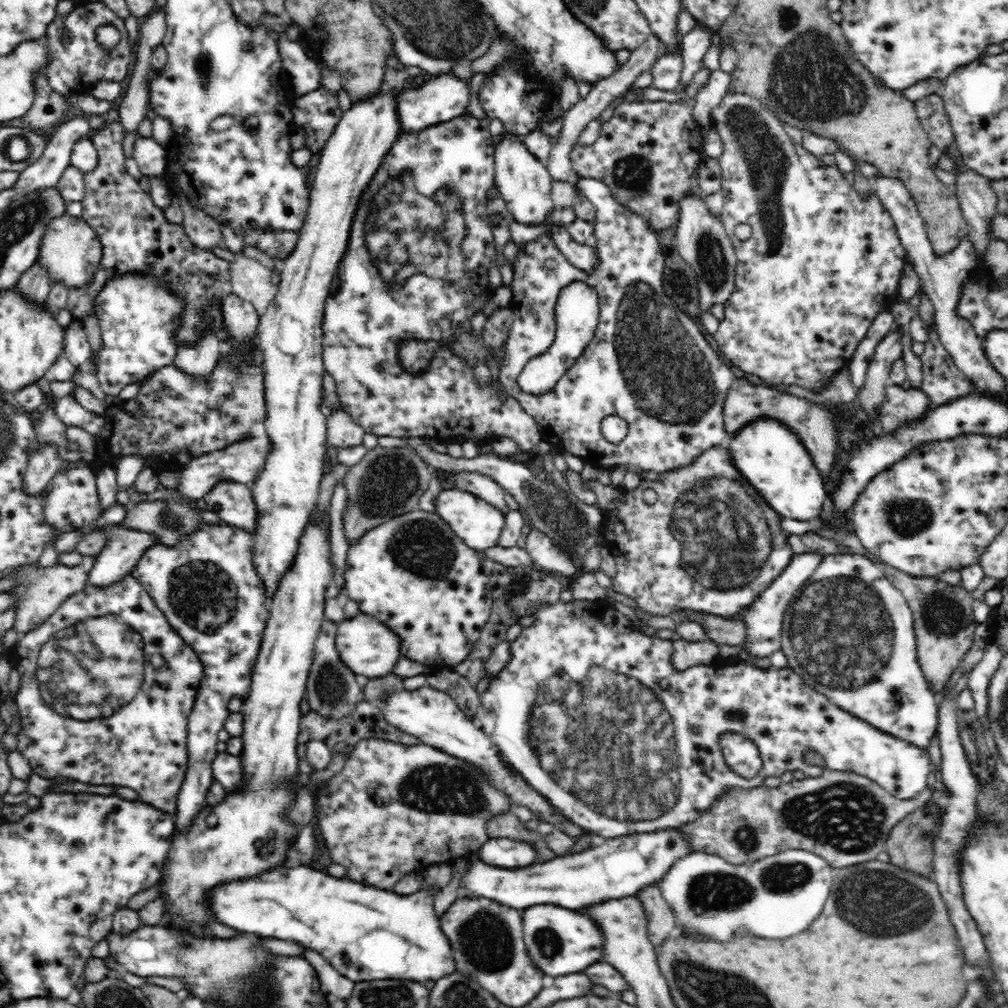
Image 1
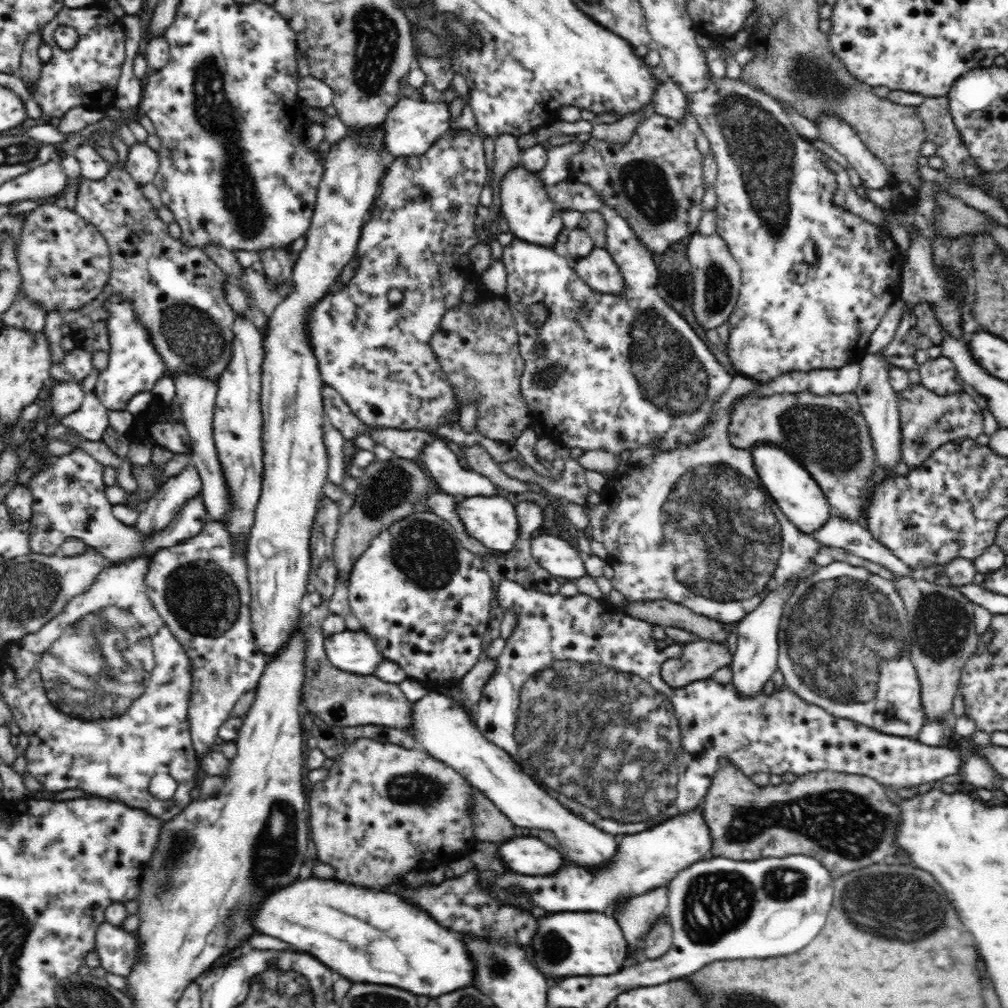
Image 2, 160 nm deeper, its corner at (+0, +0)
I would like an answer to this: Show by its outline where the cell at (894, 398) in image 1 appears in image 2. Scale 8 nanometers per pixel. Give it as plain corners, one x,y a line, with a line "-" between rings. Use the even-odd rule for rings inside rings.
911,384
897,393
900,413
901,461
910,467
921,466
938,446
953,439
976,438
983,433
982,408
977,398
968,391
950,396
939,396
919,384

